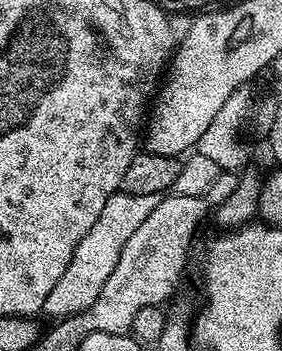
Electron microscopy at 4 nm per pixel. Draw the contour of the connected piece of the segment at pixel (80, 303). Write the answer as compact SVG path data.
M126 191L114 193L105 202L105 208L101 215L97 215L97 223L85 231L85 239L77 243L77 251L73 251L73 259L69 259L69 267L65 267L65 275L57 279L57 287L49 291L49 299L45 299L43 313L51 316L51 319L72 317L81 311L85 311L101 295L101 287L113 275L113 267L117 267L117 259L121 259L121 251L125 243L141 223L145 223L147 216L153 212L153 207L161 203L164 194L157 195L133 195Z

